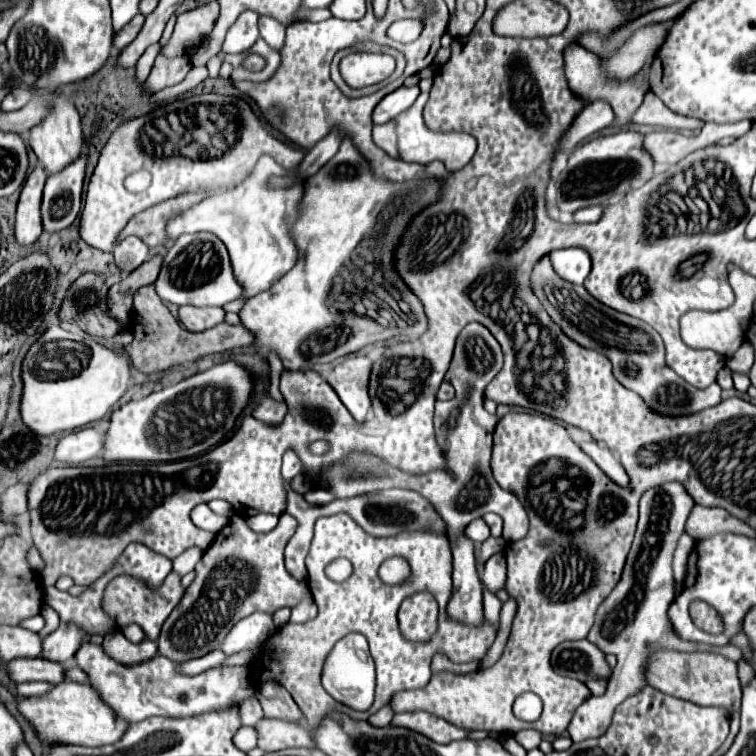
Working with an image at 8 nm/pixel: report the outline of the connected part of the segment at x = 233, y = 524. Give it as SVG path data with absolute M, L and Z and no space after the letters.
M283 513L277 527L263 535L251 531L243 517L233 515L229 525L217 533L213 545L197 563L197 577L187 587L185 597L163 623L157 639L159 653L175 663L203 657L209 651L219 649L221 639L225 639L231 627L253 611L273 615L281 607L295 607L307 595L307 587L293 579L283 565L283 549L295 529L297 521L289 513Z

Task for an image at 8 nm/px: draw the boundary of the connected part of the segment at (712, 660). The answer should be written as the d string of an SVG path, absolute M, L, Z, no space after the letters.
M653 651L649 657L649 671L645 671L649 685L659 691L697 703L697 705L717 705L727 707L729 713L741 707L741 685L737 679L737 663L709 651L681 653L681 651Z

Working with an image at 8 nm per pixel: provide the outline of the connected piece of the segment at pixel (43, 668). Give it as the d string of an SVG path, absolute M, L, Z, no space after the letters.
M11 659L7 663L7 675L13 683L23 681L47 681L47 683L61 683L63 681L63 665L51 663L47 659Z

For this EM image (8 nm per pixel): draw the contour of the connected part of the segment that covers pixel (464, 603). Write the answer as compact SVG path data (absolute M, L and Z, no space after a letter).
M461 533L461 539L451 541L453 553L453 597L449 601L449 615L461 619L469 625L479 625L483 621L481 593L483 585L475 569L473 541Z

